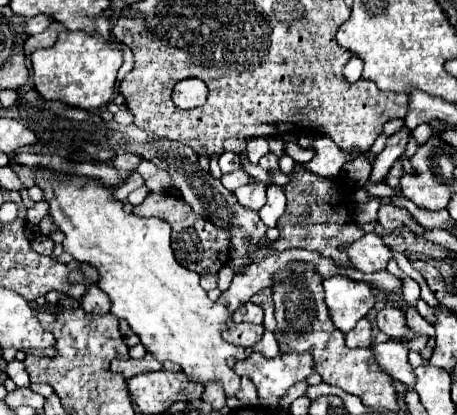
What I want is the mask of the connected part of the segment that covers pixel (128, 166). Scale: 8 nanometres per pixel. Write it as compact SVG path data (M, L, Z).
M126 152L126 154L120 154L112 160L112 166L120 172L128 172L128 170L136 170L136 166L140 164L140 156L138 154L132 154L132 152Z

